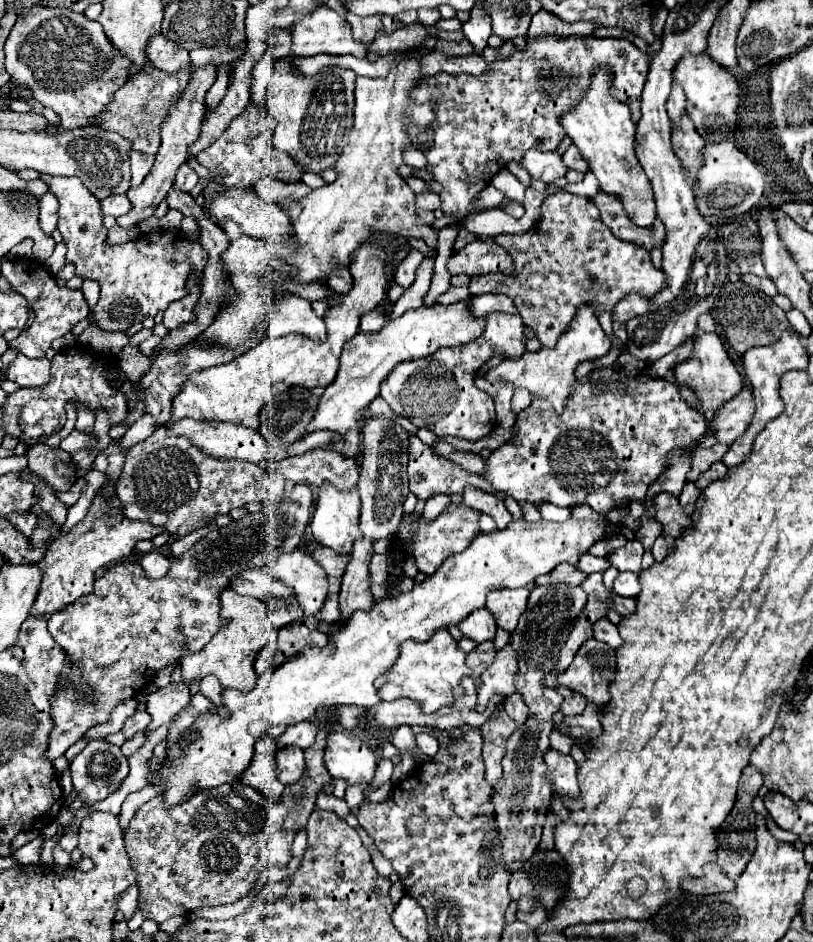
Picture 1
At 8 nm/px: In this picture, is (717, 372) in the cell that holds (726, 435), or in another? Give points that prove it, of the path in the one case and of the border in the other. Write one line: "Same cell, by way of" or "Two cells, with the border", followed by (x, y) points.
Two cells, with the border (711, 433), (714, 418), (719, 414), (720, 408), (736, 396), (736, 394), (739, 394), (743, 387), (747, 386)

